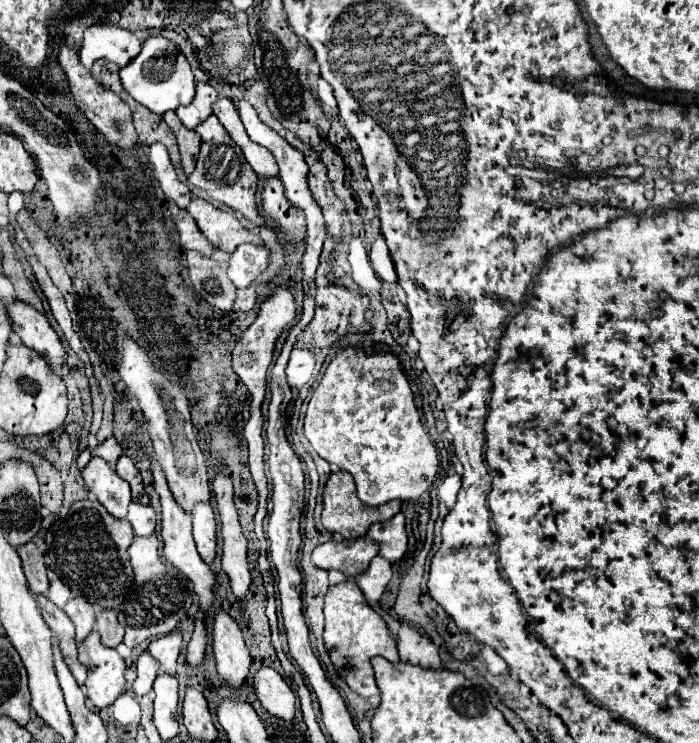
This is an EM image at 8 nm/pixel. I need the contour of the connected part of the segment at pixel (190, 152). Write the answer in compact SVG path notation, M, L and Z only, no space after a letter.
M168 111L164 115L164 121L170 125L170 129L174 131L176 139L178 139L178 147L180 147L180 155L182 155L182 167L190 175L196 167L196 159L200 153L200 135L196 131L186 129L174 111Z

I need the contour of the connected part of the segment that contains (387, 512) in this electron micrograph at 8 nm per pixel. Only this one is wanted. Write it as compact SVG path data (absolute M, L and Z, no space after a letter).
M338 471L338 473L330 475L330 479L326 481L326 487L324 487L322 523L330 533L340 533L344 539L356 539L356 537L364 537L372 523L392 519L392 515L396 515L400 511L400 507L402 507L402 503L396 499L392 503L384 503L380 507L368 507L368 505L360 503L352 475L348 475L348 471Z

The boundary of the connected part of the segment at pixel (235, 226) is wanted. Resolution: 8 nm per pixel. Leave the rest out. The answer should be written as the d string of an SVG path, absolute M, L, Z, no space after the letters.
M200 197L192 199L192 203L188 205L188 211L196 219L200 231L208 237L208 241L222 251L232 253L242 243L262 245L262 239L250 233L248 229L244 229L232 213L216 209L212 203Z

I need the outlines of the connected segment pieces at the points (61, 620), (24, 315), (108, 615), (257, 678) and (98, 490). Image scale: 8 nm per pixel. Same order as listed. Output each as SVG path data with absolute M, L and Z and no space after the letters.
M38 595L36 601L38 601L38 607L42 611L42 617L44 617L46 625L58 635L58 647L60 647L60 651L64 655L64 661L66 661L68 669L72 671L76 683L82 687L84 681L86 681L88 671L78 661L78 649L76 649L76 641L74 641L74 625L72 625L72 621L48 597Z
M22 301L6 305L6 311L12 323L12 331L22 339L22 343L40 351L40 355L50 363L54 373L58 373L60 365L66 361L66 351L60 343L60 337L50 327L48 319Z
M100 609L96 613L96 629L100 631L102 643L106 647L116 647L118 643L122 643L124 627L120 627L114 609Z
M264 667L254 675L252 687L258 701L270 715L284 719L286 723L294 719L296 697L280 673L276 673L272 667Z
M94 457L82 469L82 479L88 493L94 495L110 515L118 519L126 517L130 503L130 485L120 479L104 459Z

